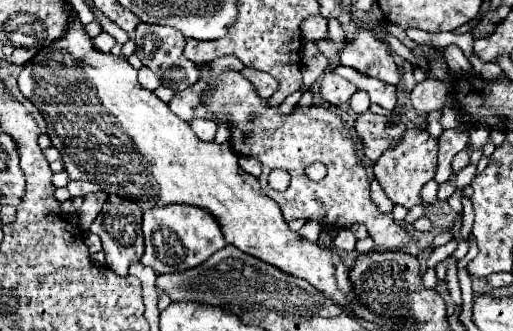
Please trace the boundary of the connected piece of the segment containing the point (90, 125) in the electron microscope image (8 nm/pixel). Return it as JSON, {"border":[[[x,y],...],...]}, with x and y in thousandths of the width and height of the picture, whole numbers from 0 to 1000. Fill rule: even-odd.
{"border":[[[144,51],[121,118],[105,124],[97,142],[78,154],[66,184],[58,184],[58,196],[43,202],[35,269],[58,311],[74,323],[78,347],[86,353],[94,384],[90,402],[101,438],[117,456],[125,517],[136,541],[191,553],[207,583],[261,607],[281,637],[339,613],[390,625],[425,668],[441,740],[456,740],[468,758],[526,795],[569,837],[600,849],[612,861],[612,873],[632,885],[663,927],[682,927],[686,909],[698,909],[678,831],[682,807],[667,789],[667,776],[639,752],[624,752],[616,734],[596,728],[561,692],[542,613],[519,595],[507,577],[503,541],[483,529],[464,498],[464,468],[456,462],[452,438],[390,426],[370,378],[343,353],[324,311],[316,311],[296,275],[273,263],[269,215],[246,178],[183,154],[179,118],[168,106],[152,51]]]}

